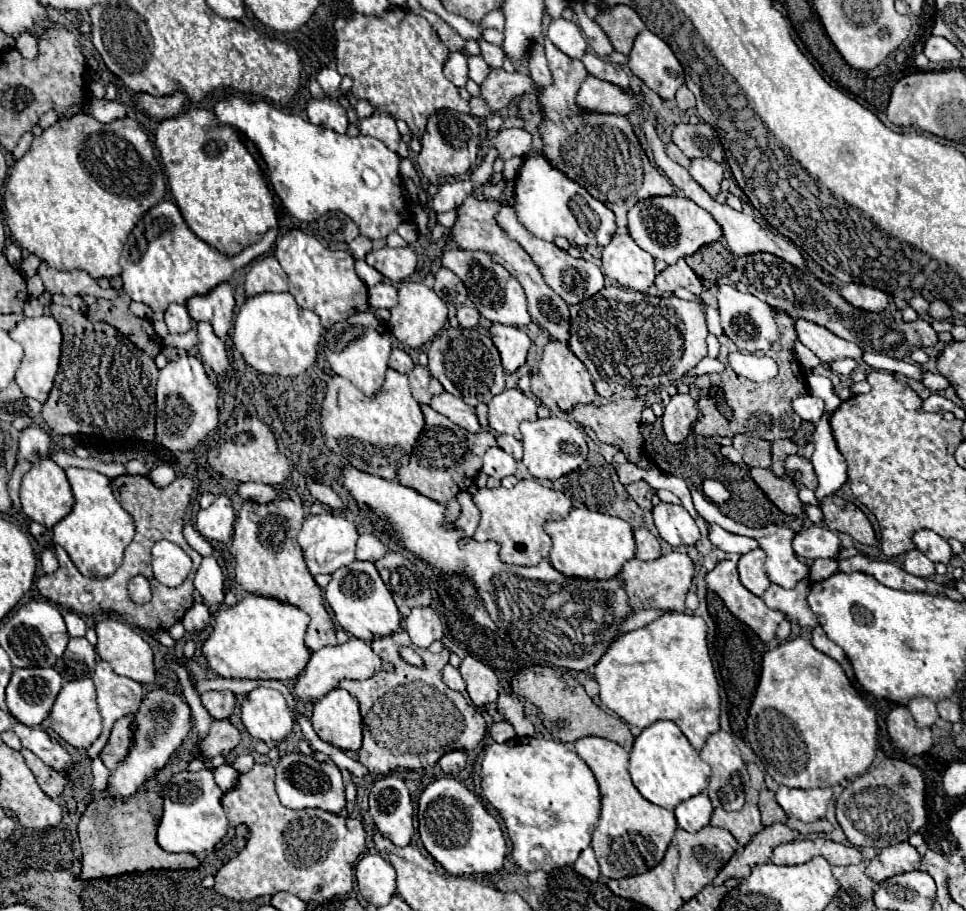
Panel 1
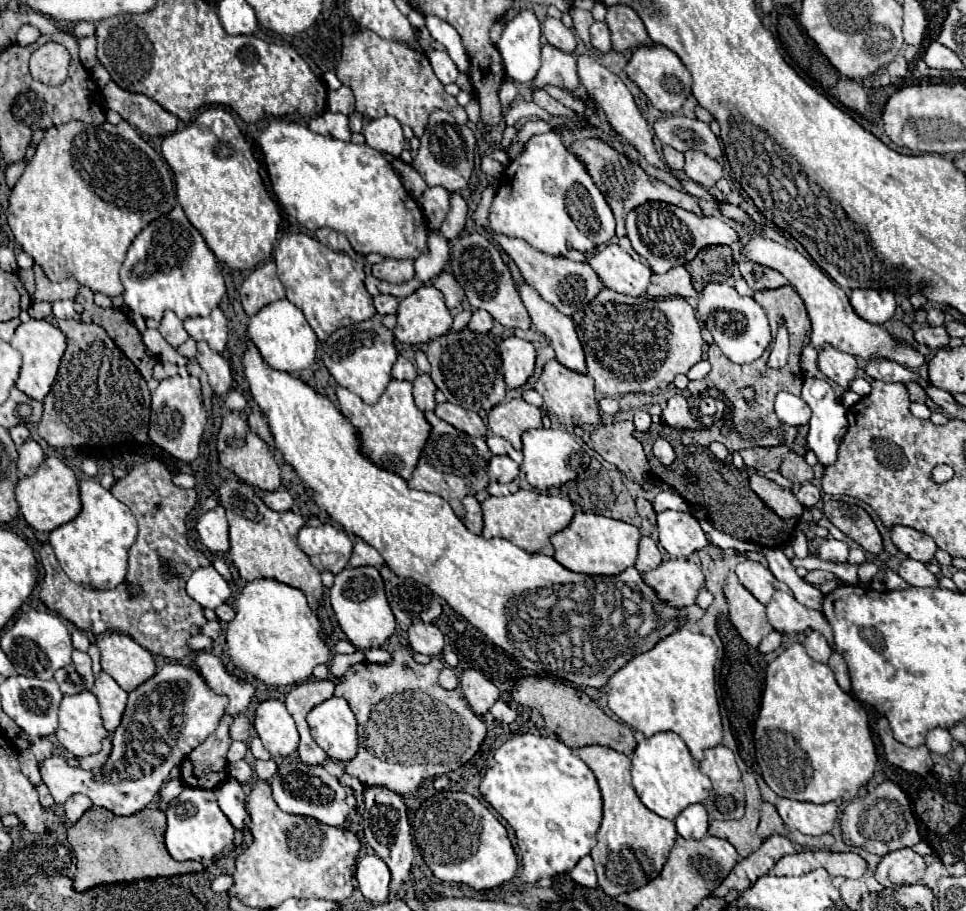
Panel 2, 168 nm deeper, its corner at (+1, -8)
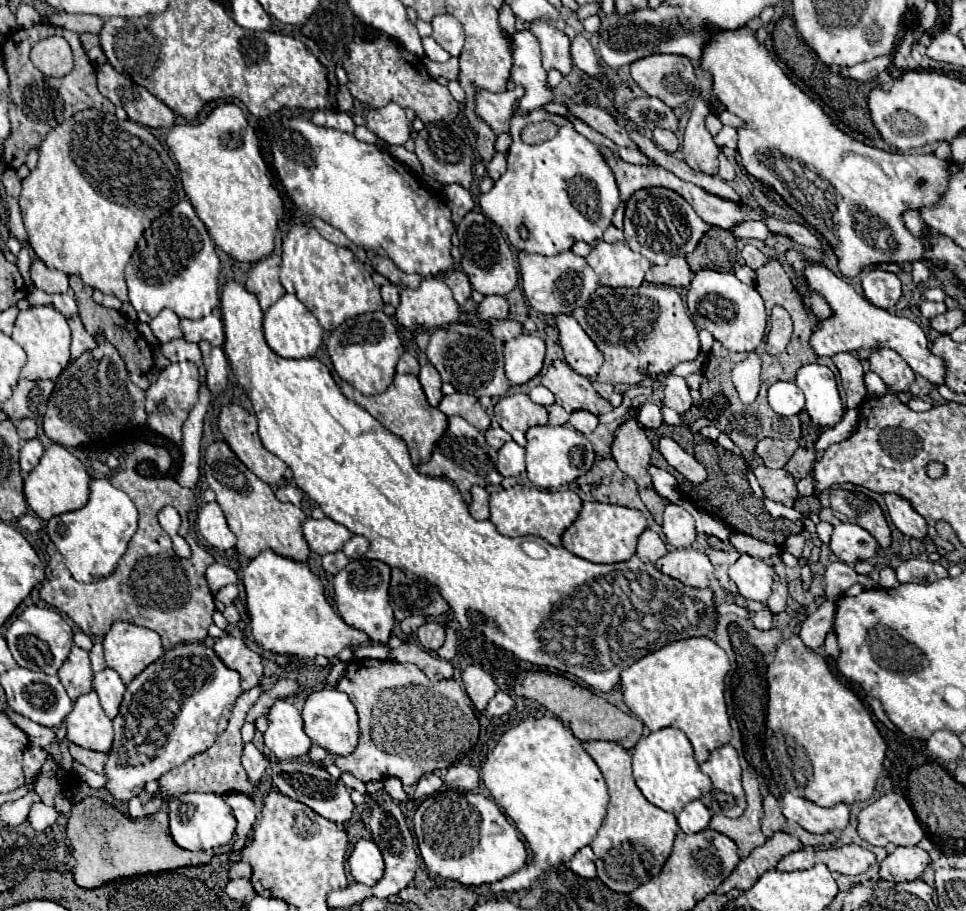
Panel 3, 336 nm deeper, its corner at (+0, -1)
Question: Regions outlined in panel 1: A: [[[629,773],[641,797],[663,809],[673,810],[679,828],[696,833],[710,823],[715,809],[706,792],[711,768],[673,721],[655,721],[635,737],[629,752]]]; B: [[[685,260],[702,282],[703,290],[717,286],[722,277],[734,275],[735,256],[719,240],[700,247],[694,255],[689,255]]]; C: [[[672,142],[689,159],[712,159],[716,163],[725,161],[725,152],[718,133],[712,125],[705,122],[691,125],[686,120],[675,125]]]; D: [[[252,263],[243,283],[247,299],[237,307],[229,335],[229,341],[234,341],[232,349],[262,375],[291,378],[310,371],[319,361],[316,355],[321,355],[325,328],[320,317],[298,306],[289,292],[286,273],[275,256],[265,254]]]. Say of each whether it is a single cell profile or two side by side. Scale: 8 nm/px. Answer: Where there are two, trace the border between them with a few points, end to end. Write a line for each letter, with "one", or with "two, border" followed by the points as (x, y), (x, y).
A: two, border (705, 791), (701, 790), (682, 800), (672, 809)
B: one
C: one
D: two, border (288, 292), (270, 291), (247, 297)

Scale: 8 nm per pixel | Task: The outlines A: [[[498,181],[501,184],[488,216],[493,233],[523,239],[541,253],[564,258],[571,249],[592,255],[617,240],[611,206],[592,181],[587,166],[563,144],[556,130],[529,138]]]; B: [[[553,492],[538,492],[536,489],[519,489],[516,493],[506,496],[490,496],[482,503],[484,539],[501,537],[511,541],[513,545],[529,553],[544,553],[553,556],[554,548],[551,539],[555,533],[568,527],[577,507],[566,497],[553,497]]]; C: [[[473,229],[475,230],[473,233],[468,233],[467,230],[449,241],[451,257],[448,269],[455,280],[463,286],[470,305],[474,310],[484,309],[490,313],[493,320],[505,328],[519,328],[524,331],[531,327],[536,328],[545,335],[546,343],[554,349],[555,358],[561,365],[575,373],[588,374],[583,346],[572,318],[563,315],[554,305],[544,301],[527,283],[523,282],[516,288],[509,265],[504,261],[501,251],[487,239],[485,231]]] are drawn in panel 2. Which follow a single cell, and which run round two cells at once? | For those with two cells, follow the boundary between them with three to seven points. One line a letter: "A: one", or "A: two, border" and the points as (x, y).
A: one
B: one
C: two, border (517, 288), (520, 300), (533, 326)

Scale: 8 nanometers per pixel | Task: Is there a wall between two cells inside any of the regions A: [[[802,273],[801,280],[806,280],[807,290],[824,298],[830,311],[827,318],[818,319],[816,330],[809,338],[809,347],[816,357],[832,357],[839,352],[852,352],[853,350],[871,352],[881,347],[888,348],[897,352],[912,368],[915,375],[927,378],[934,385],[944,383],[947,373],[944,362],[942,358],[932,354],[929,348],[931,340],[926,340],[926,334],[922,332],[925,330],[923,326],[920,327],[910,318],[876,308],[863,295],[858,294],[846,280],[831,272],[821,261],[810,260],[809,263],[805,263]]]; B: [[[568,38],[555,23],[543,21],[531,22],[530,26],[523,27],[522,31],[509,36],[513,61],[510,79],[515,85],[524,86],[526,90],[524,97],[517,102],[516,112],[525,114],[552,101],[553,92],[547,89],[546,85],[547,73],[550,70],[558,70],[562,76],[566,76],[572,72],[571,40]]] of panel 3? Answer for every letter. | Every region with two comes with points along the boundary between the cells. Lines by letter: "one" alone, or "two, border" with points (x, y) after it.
A: one
B: two, border (530, 26), (530, 30), (535, 35), (540, 46), (540, 62), (546, 73)

